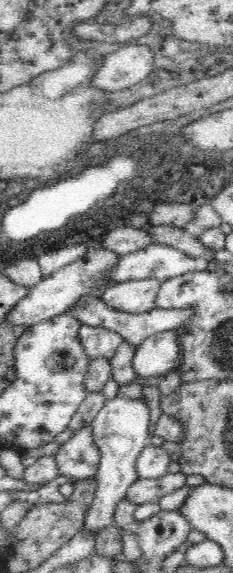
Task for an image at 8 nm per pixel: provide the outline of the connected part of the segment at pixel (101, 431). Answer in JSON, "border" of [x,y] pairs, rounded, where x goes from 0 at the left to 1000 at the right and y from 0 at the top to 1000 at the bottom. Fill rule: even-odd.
{"border":[[[494,691],[459,698],[412,729],[391,736],[399,766],[429,784],[433,803],[408,827],[421,852],[403,859],[403,873],[386,880],[365,906],[348,909],[352,928],[369,935],[408,937],[429,925],[494,911],[494,892],[506,880],[541,867],[549,852],[584,838],[584,805],[605,785],[644,771],[644,712],[627,696],[545,696]]]}

